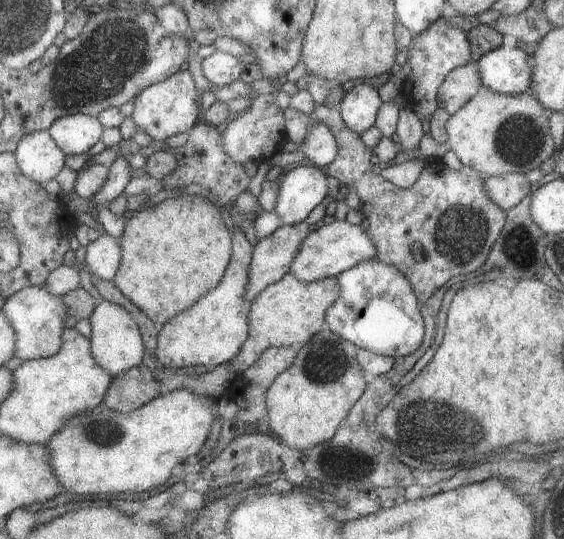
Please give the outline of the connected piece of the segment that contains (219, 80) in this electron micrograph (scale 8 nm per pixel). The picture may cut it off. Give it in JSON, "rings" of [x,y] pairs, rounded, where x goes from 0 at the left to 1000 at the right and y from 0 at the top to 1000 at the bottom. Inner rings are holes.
{"rings":[[[383,95],[356,113],[360,141],[381,160],[404,160],[424,145],[434,111],[410,100]]]}

